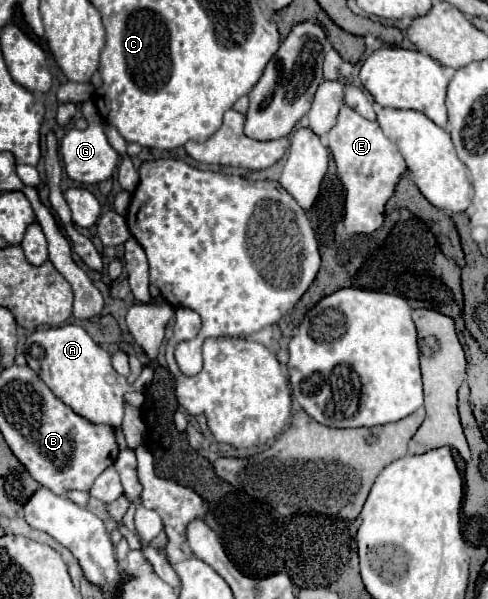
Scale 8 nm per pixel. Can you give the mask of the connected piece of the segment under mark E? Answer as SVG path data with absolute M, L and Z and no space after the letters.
M347 105L341 107L337 125L327 133L327 145L337 163L339 179L347 191L345 195L345 217L343 225L347 233L373 233L383 223L385 203L395 191L399 177L405 173L407 165L397 149L397 145L385 137L377 121L361 117Z

